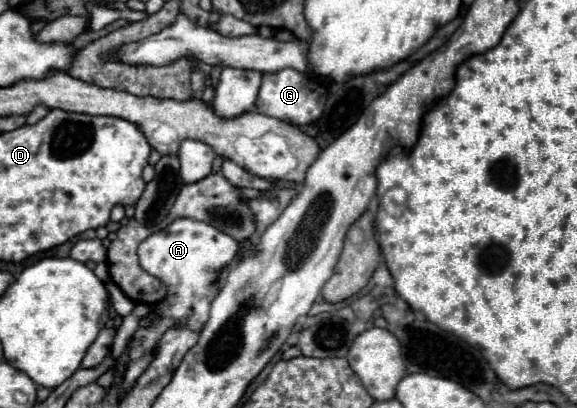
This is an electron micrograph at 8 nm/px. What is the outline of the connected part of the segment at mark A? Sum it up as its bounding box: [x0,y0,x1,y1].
[122,218,252,392]

